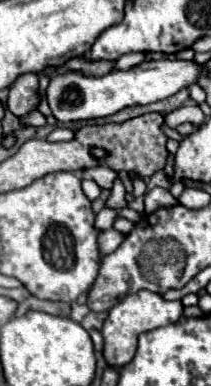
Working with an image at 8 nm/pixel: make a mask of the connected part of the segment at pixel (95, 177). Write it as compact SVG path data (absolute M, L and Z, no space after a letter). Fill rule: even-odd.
M97 165L83 171L83 179L95 181L101 189L111 189L113 181L117 179L117 171L113 171L109 165Z

